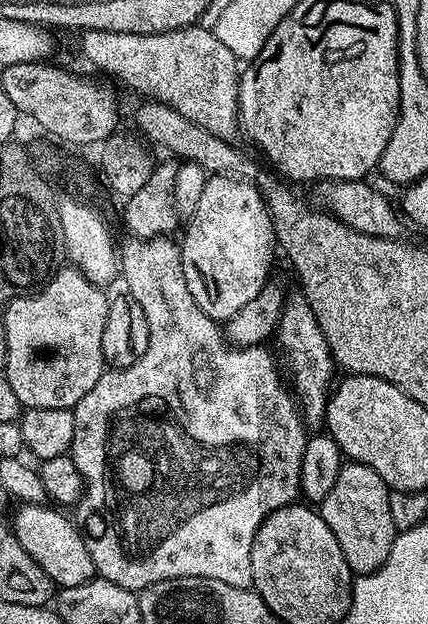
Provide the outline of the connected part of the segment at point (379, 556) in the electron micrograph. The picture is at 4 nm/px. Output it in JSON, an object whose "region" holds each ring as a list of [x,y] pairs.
{"region":[[[347,461],[336,478],[336,484],[332,484],[332,492],[328,492],[320,504],[324,523],[336,536],[344,559],[355,575],[374,574],[392,552],[396,531],[392,524],[392,511],[388,508],[390,492],[390,487],[376,476],[376,472],[372,472],[372,468]]]}

